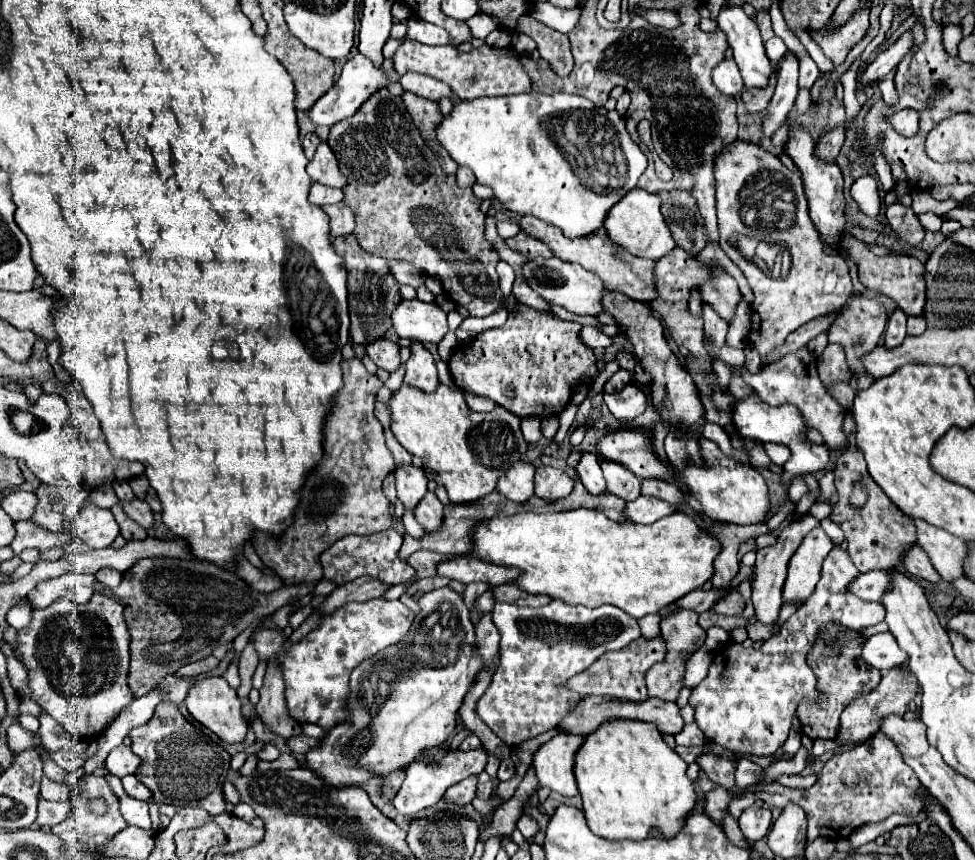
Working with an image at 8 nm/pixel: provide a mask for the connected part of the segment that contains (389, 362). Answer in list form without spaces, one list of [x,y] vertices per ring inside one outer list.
[[[379,339],[375,343],[369,343],[367,345],[367,355],[371,357],[371,361],[379,367],[379,369],[385,369],[389,373],[397,371],[399,365],[401,365],[401,359],[399,359],[399,345],[389,341],[389,339]]]

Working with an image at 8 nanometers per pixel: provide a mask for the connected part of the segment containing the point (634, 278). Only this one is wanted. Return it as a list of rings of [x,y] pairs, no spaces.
[[[527,215],[527,217],[521,219],[521,231],[529,231],[533,237],[545,241],[559,259],[569,261],[569,263],[579,263],[579,265],[583,265],[587,271],[597,273],[597,275],[605,281],[605,287],[607,287],[607,289],[617,291],[617,293],[623,293],[623,295],[627,295],[629,299],[643,301],[645,305],[649,305],[651,301],[657,299],[655,281],[653,281],[655,261],[639,259],[639,257],[633,257],[631,253],[623,251],[623,247],[611,243],[611,239],[609,239],[609,235],[607,235],[605,229],[599,229],[599,231],[587,235],[587,237],[567,239],[557,227],[553,227],[553,225],[549,225],[549,223],[543,223],[543,221],[537,219],[537,217]]]

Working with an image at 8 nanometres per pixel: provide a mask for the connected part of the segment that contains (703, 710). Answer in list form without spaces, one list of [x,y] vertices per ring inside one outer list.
[[[833,547],[823,561],[821,579],[813,595],[783,623],[779,633],[757,649],[729,643],[715,655],[709,675],[693,689],[689,699],[689,705],[695,709],[695,721],[707,741],[729,751],[745,751],[753,755],[773,755],[787,741],[799,701],[803,697],[819,697],[817,679],[805,663],[805,655],[813,647],[819,629],[829,621],[841,623],[849,629],[865,629],[885,619],[883,603],[871,603],[849,595],[849,583],[859,575],[861,573],[849,559],[847,551]]]

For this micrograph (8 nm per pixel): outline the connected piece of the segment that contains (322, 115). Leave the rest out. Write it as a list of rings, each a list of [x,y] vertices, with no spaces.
[[[357,53],[355,57],[351,57],[351,59],[345,63],[339,81],[337,81],[323,97],[319,97],[319,99],[315,101],[315,105],[311,107],[311,111],[307,111],[307,115],[309,115],[309,119],[311,119],[315,125],[333,127],[335,123],[339,123],[339,121],[343,121],[343,119],[355,115],[355,111],[357,111],[377,89],[381,89],[381,87],[387,87],[395,97],[401,97],[401,95],[405,93],[399,83],[387,83],[387,77],[383,75],[383,71],[377,69],[377,67],[373,67],[373,63],[371,63],[369,59],[365,59],[361,53]]]

